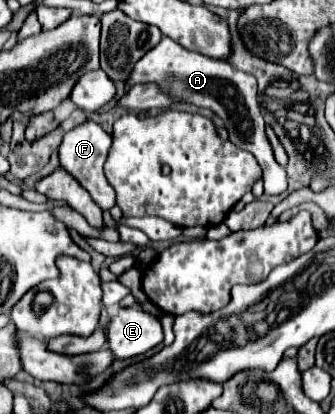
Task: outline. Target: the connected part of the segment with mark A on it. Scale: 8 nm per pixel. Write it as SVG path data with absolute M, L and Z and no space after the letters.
M163 37L157 47L147 51L133 67L133 71L127 77L129 85L135 83L157 83L163 85L163 89L171 89L175 97L183 97L183 103L191 103L197 107L209 107L215 115L219 115L225 121L225 127L229 131L229 141L237 147L249 151L255 155L263 169L263 183L265 183L265 195L279 195L287 189L287 177L285 169L277 165L271 145L265 135L265 121L261 117L259 101L257 101L257 81L253 75L243 73L221 59L211 59L195 51L187 51L177 41Z

